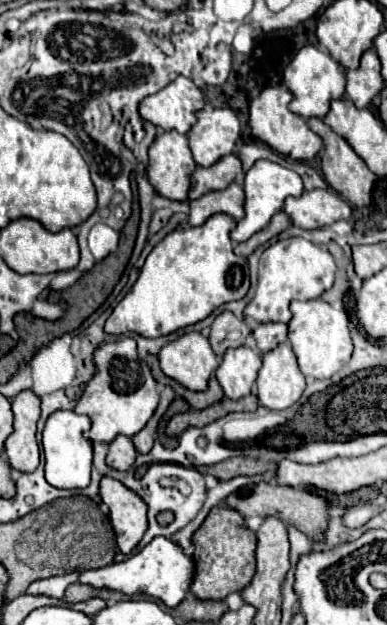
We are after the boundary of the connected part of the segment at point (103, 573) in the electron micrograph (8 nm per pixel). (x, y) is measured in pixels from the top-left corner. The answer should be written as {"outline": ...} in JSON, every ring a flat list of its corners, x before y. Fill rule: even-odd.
{"outline":[[163,536,153,538,145,548,141,548,137,554,129,556,123,562,81,572,83,584,89,584,93,588,117,590,123,594,147,594,161,600,169,608,177,606,187,596,191,578,193,578,193,560,185,556,183,550,175,542]]}

